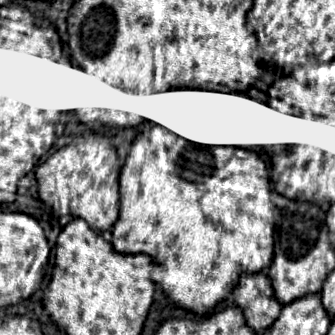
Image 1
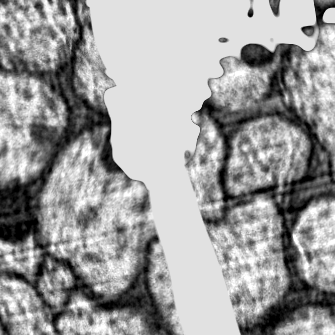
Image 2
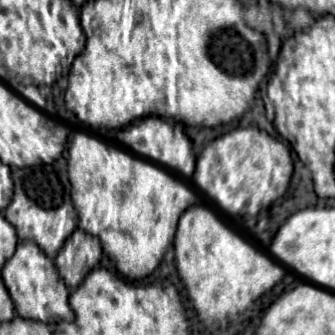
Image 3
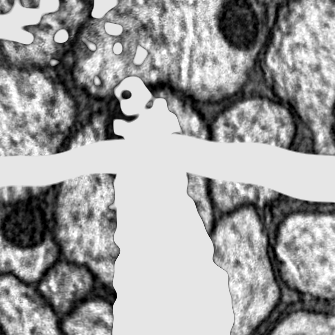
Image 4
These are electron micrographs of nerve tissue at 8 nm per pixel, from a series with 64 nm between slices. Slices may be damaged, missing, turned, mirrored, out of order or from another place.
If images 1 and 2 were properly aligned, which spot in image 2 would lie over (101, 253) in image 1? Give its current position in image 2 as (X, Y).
(236, 226)

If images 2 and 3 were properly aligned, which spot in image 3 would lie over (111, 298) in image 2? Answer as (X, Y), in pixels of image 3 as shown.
(137, 278)

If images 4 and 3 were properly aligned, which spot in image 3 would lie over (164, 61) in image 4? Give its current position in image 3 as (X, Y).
(148, 92)

